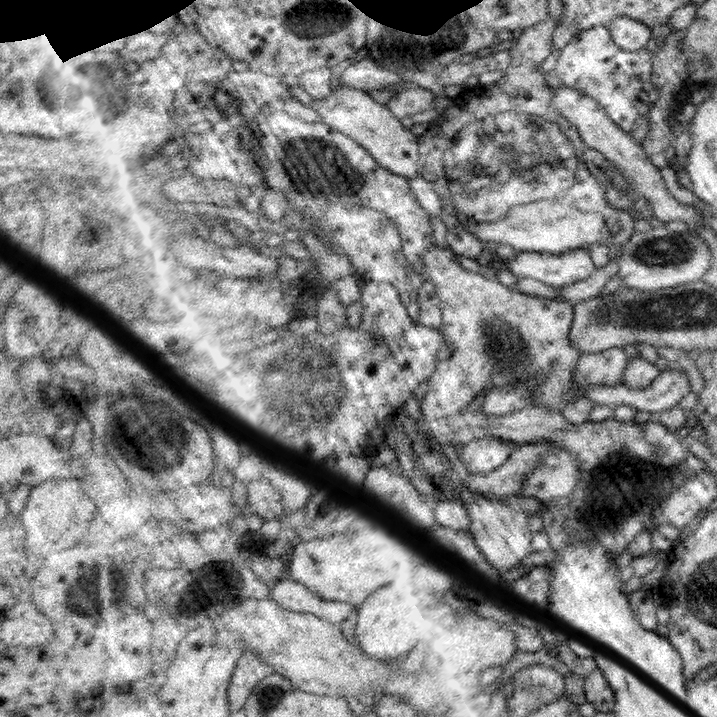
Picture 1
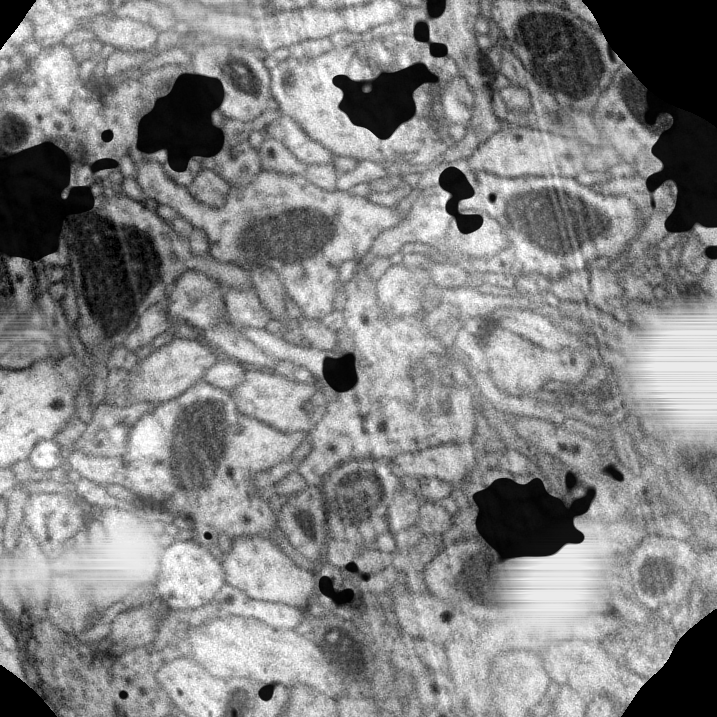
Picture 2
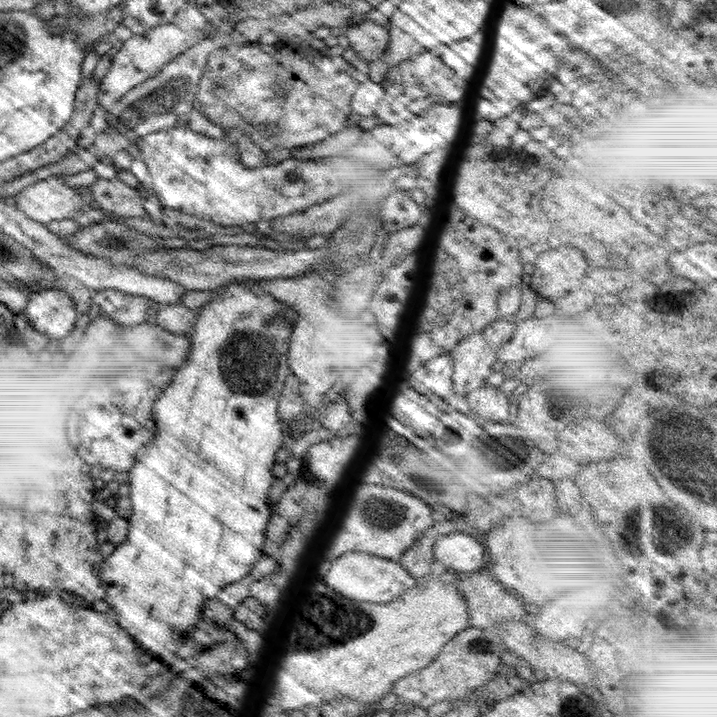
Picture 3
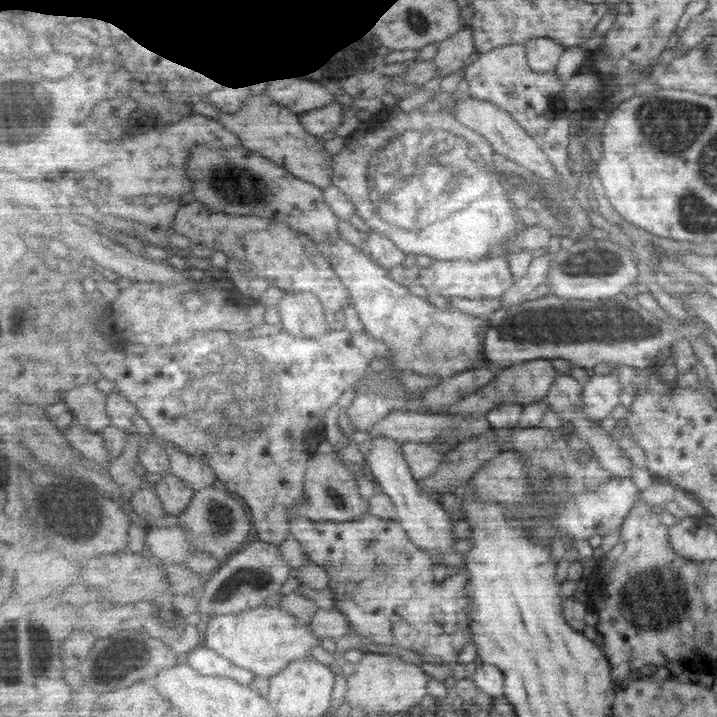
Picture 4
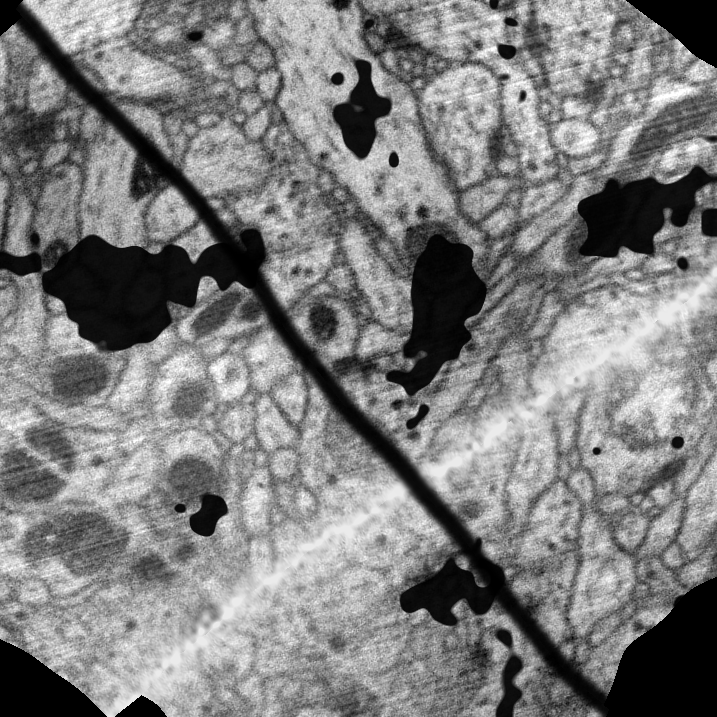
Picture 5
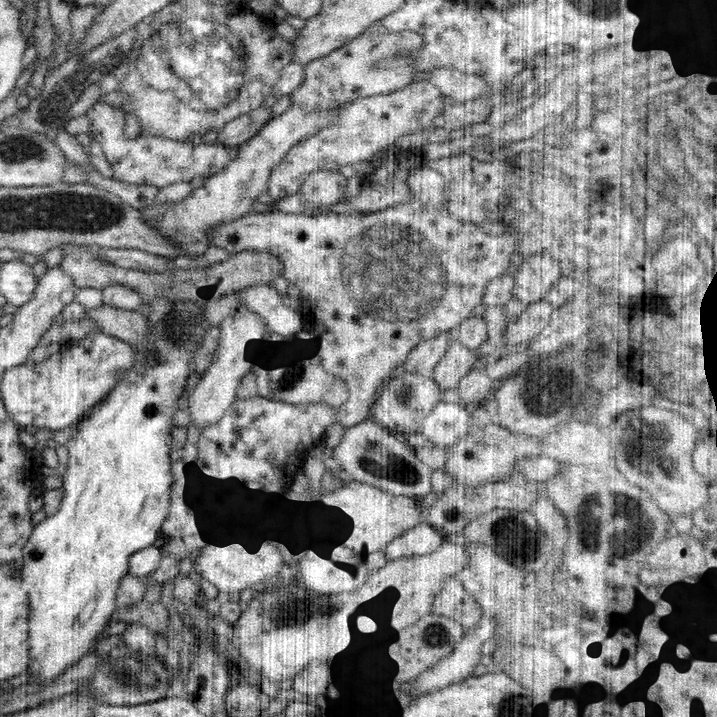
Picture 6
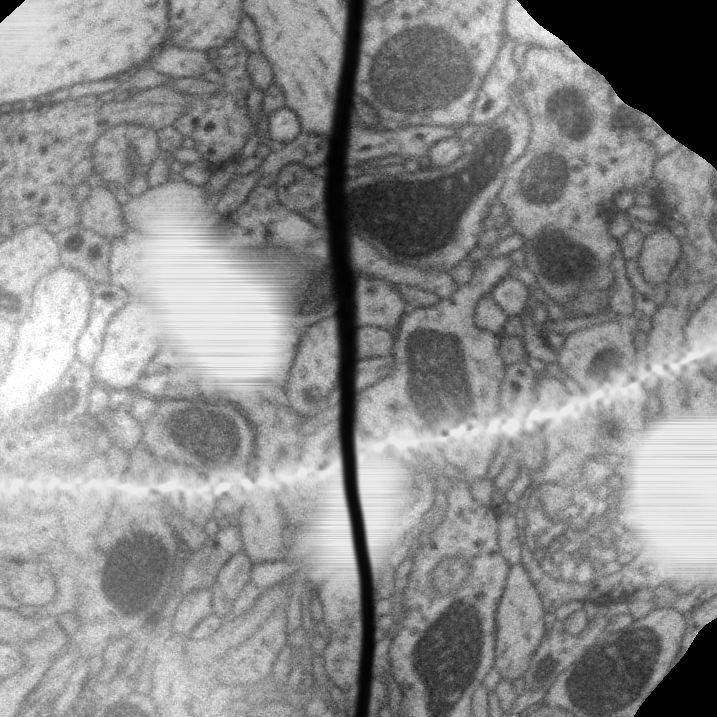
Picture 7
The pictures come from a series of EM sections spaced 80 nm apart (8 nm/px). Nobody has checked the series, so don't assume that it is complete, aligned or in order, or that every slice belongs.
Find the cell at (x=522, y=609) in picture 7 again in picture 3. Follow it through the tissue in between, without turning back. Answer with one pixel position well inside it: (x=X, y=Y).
(x=425, y=21)

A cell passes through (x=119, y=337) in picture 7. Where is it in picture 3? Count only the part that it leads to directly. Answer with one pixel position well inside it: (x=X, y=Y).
(x=371, y=519)

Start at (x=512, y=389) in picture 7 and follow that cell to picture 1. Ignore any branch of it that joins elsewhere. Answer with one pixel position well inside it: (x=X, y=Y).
(x=580, y=292)

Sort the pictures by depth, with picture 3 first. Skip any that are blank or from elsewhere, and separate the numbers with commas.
3, 5, 6, 4, 1, 2, 7

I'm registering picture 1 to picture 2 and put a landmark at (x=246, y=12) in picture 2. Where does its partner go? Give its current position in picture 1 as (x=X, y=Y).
(x=691, y=200)

